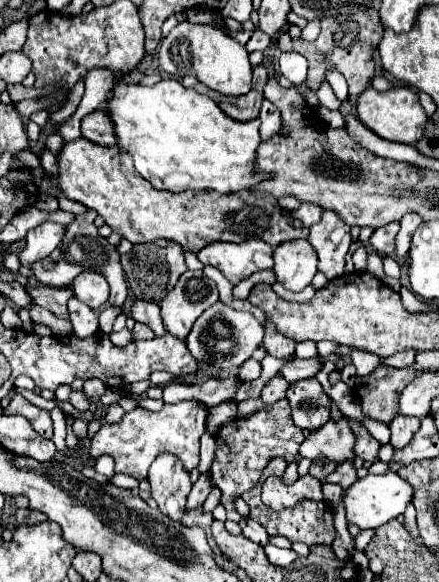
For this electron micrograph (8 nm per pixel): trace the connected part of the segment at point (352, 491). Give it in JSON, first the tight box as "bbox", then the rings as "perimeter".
{"bbox":[343,470,411,530],"perimeter":[[[391,470],[383,476],[367,474],[365,478],[357,478],[343,494],[343,506],[347,512],[347,522],[359,526],[361,530],[379,528],[379,526],[387,524],[391,518],[397,518],[399,514],[405,512],[409,500],[411,500],[411,486],[407,482],[403,482]]]}

